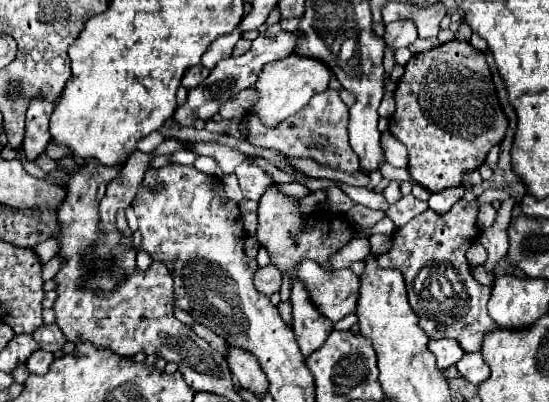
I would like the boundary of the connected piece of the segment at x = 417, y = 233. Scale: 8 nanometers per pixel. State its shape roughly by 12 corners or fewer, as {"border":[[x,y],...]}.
{"border":[[475,200],[395,230],[379,268],[403,274],[431,338],[477,352],[495,330],[471,276]]}

